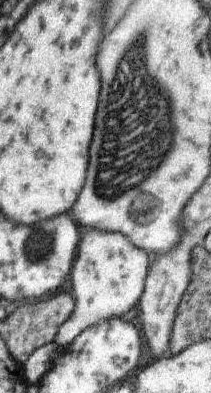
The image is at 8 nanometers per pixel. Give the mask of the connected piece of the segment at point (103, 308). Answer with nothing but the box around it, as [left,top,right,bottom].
[54,228,151,347]

